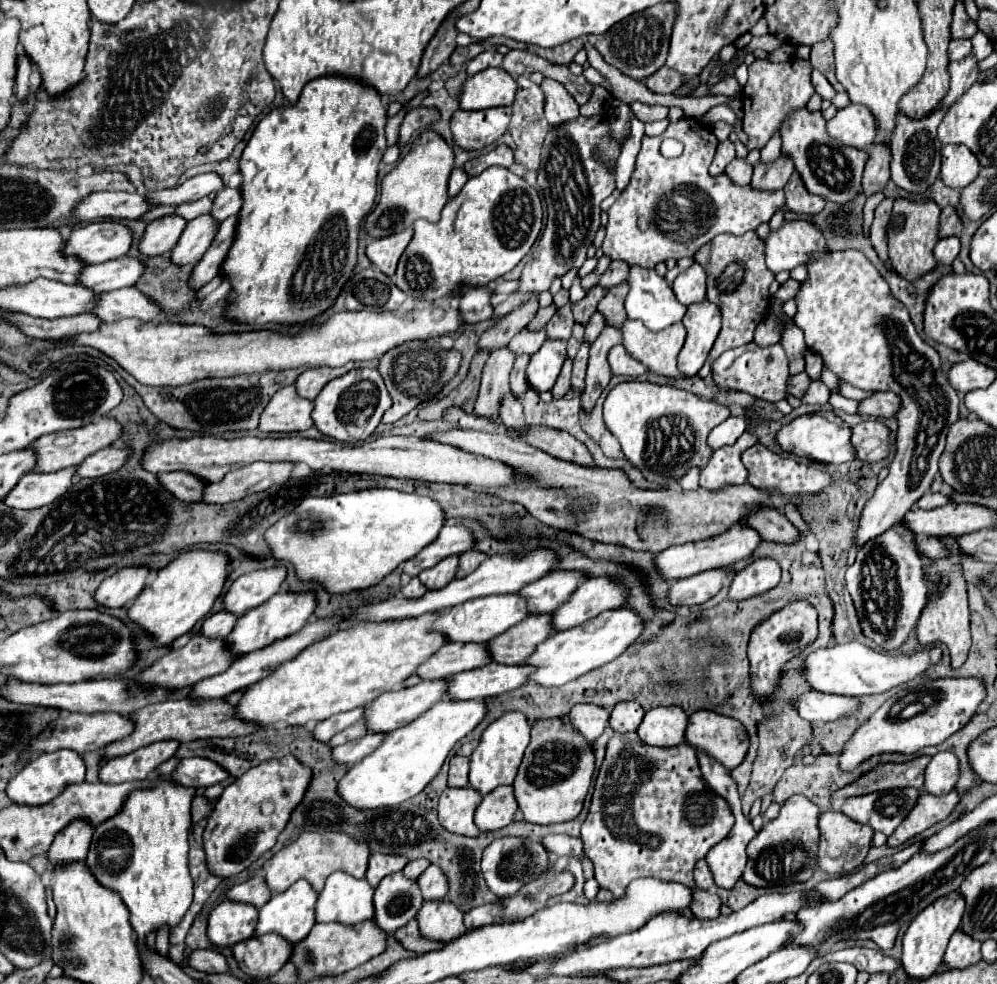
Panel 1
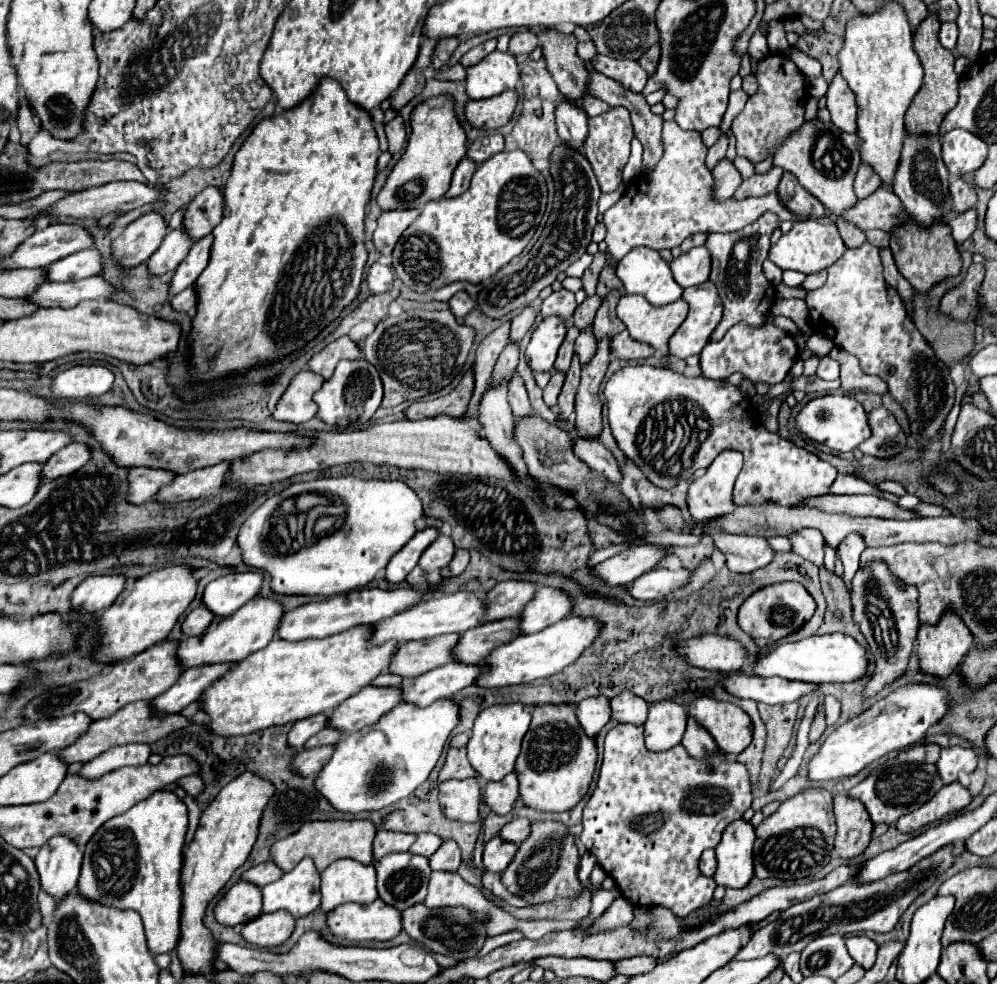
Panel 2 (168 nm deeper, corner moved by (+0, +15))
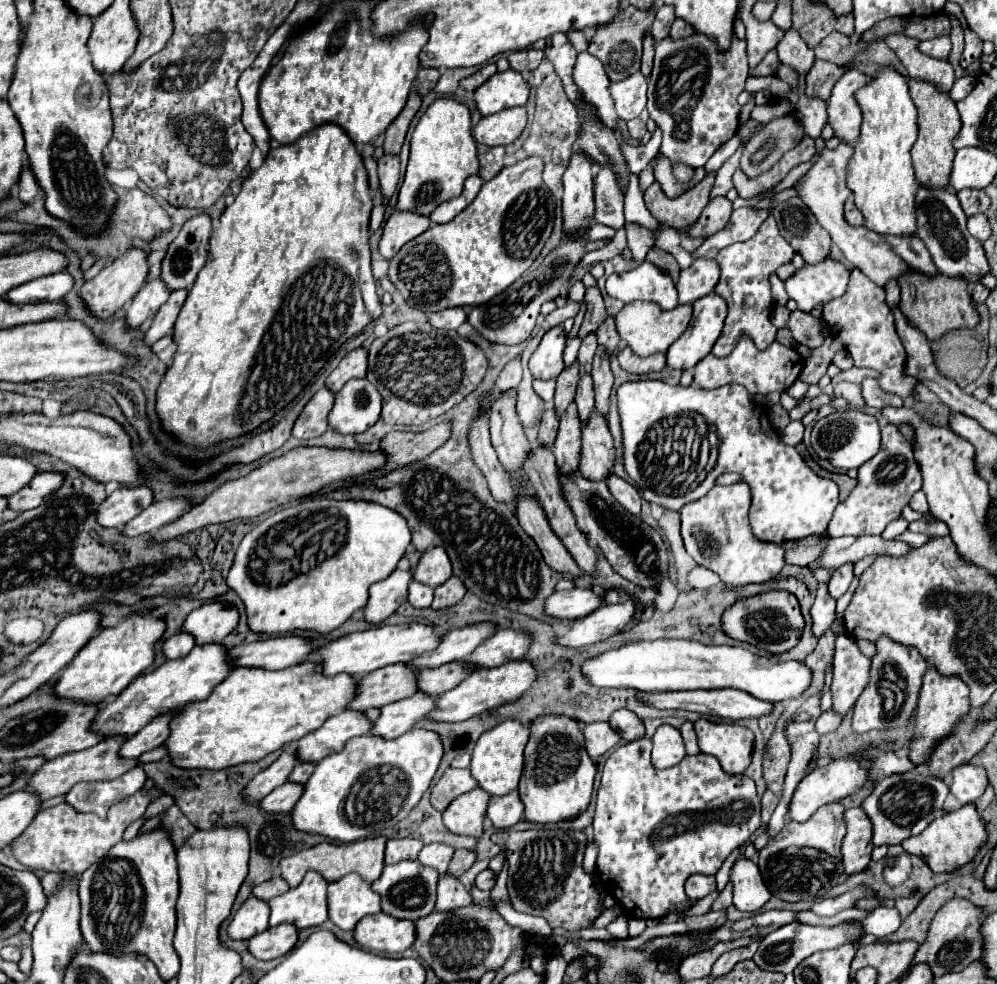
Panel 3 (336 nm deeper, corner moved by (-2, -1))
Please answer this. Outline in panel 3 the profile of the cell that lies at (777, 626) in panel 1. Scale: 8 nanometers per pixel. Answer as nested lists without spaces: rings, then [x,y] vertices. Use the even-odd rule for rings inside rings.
[[[770,590],[750,598],[736,600],[722,614],[722,632],[734,640],[748,642],[772,654],[782,654],[798,644],[804,628],[804,618],[800,614],[800,604],[794,594],[786,590]]]

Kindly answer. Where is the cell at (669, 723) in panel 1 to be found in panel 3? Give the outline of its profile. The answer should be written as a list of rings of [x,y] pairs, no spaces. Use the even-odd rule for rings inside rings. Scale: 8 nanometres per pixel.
[[[660,726],[652,738],[654,748],[652,748],[652,764],[660,770],[676,766],[684,756],[684,742],[680,736],[678,728],[672,726]]]

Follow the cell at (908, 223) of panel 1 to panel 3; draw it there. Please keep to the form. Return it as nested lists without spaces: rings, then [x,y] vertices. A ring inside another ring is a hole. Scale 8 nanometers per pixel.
[[[910,272],[906,276],[900,276],[898,284],[902,288],[902,314],[908,318],[910,324],[914,324],[914,328],[924,332],[928,342],[940,340],[940,336],[956,328],[974,328],[980,322],[980,316],[968,294],[968,284],[960,278],[948,278],[944,274],[928,278],[922,272]]]

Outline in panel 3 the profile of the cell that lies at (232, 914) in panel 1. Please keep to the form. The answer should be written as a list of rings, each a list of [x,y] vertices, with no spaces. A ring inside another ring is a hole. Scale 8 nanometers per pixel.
[[[250,896],[234,914],[228,926],[228,936],[234,940],[248,940],[268,928],[268,916],[270,916],[268,904],[256,896]]]

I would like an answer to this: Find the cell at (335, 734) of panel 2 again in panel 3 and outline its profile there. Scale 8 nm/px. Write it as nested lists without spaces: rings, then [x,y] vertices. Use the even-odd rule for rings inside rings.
[[[308,762],[296,764],[296,770],[292,770],[292,776],[288,776],[288,782],[304,784],[304,782],[310,778],[312,772],[314,772],[314,764],[308,764]]]

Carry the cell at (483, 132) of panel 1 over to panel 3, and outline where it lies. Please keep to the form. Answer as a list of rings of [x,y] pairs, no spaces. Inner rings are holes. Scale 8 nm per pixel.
[[[508,108],[498,114],[486,116],[474,128],[474,140],[488,148],[512,144],[526,126],[526,108]]]

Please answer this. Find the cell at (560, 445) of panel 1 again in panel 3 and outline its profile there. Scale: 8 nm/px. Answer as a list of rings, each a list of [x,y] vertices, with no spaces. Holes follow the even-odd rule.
[[[610,474],[610,476],[606,478],[606,484],[608,484],[610,492],[614,494],[614,498],[622,504],[624,510],[632,512],[632,516],[640,516],[642,496],[640,496],[640,492],[638,492],[632,484],[628,484],[626,480],[618,478],[616,474]]]

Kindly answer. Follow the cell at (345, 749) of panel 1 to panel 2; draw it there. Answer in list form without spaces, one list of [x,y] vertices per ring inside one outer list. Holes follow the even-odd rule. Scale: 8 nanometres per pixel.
[[[326,744],[322,748],[310,748],[310,750],[300,750],[296,760],[292,762],[292,768],[300,776],[312,776],[318,774],[322,764],[330,760],[330,752],[334,752],[334,744]]]

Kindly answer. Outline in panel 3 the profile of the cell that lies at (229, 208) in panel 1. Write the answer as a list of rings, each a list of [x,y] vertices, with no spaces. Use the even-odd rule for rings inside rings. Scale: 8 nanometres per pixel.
[[[206,214],[194,216],[182,226],[162,260],[162,278],[170,292],[186,290],[194,284],[208,256],[208,238],[210,216]]]

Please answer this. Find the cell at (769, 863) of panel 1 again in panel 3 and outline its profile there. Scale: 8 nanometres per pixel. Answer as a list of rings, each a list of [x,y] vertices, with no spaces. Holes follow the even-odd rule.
[[[828,804],[820,808],[808,822],[788,824],[786,830],[782,830],[766,844],[766,848],[762,848],[758,866],[772,896],[778,896],[786,902],[814,902],[824,898],[840,882],[844,872],[840,854],[840,844],[846,834],[844,810],[846,808],[842,804]]]

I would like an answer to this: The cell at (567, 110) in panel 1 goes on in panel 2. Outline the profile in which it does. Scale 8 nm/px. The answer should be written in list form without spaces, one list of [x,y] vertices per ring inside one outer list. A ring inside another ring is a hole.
[[[560,100],[556,108],[556,128],[560,140],[572,148],[582,148],[582,142],[588,134],[588,114],[568,100]]]

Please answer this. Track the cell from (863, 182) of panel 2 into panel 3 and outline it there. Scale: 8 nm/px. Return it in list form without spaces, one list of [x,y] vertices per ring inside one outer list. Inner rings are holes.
[[[852,196],[846,200],[846,206],[844,206],[844,218],[846,218],[846,222],[852,224],[852,226],[860,226],[860,224],[864,222],[864,216],[862,216],[860,210],[856,208]]]

